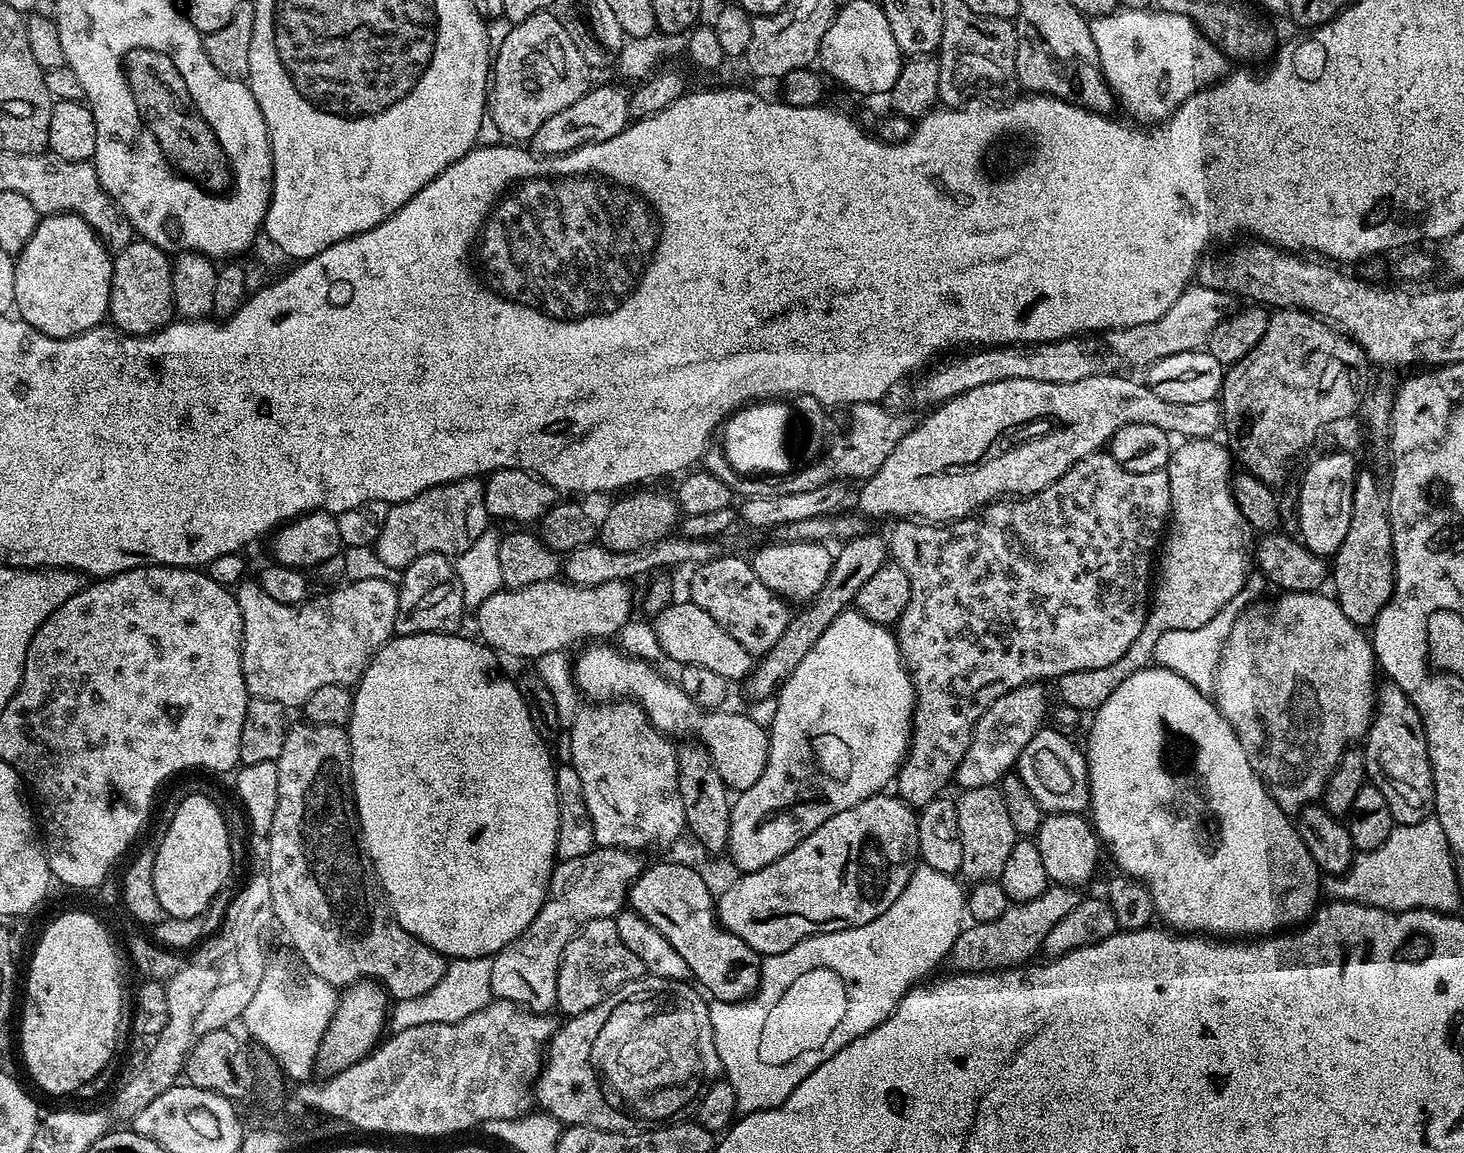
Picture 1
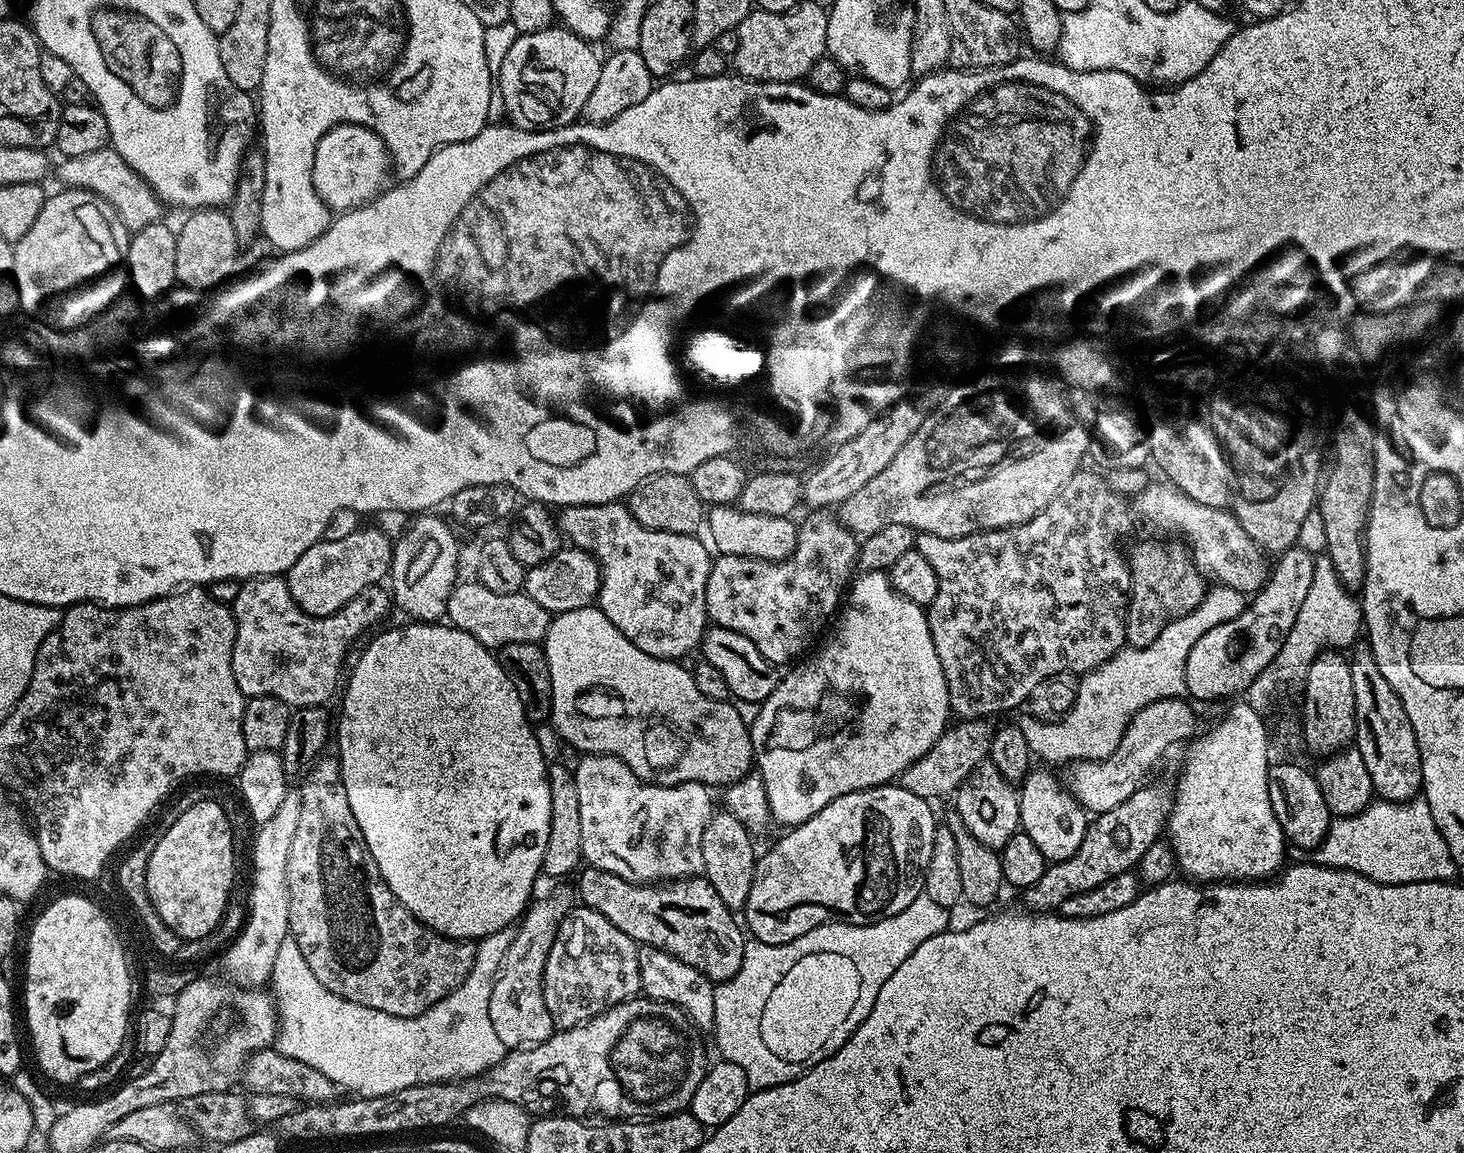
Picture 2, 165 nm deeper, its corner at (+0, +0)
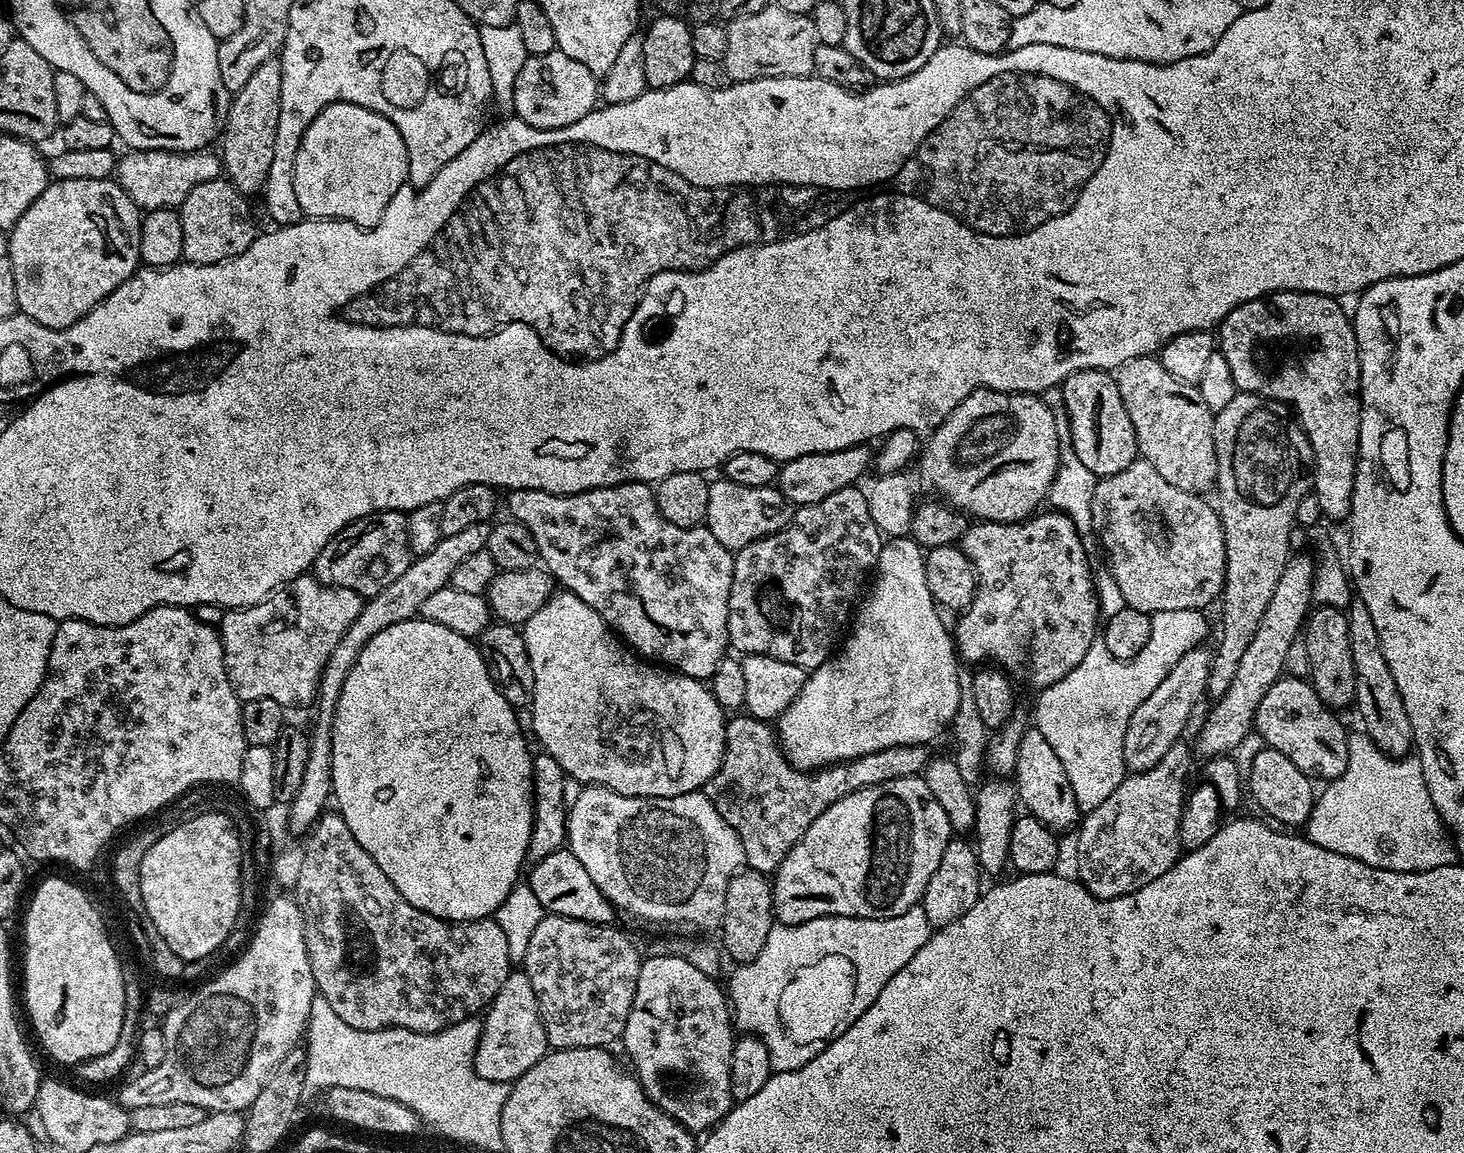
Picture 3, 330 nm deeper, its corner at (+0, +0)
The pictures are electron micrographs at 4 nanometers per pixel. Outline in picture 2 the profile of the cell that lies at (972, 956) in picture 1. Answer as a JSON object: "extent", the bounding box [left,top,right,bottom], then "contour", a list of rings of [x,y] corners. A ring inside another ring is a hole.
{"extent":[1022,783,1174,914],"contour":[[[1145,783],[1126,802],[1114,806],[1114,810],[1099,813],[1089,823],[1086,838],[1082,838],[1082,846],[1070,858],[1049,863],[1048,869],[1034,882],[1034,886],[1023,889],[1022,896],[1031,911],[1048,914],[1059,909],[1066,898],[1074,894],[1082,894],[1086,890],[1094,890],[1094,886],[1102,886],[1102,882],[1110,882],[1123,872],[1133,871],[1139,865],[1142,854],[1150,850],[1155,840],[1165,835],[1168,817],[1172,814],[1174,792],[1164,784]]]}

